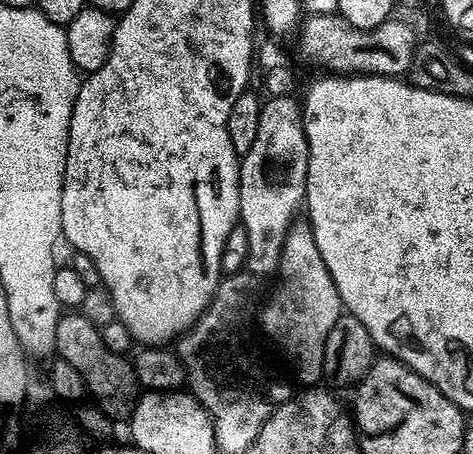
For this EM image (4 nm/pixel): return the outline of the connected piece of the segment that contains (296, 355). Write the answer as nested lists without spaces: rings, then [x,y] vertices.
[[[299,221],[292,226],[279,254],[277,271],[283,274],[283,280],[276,291],[270,292],[262,308],[261,331],[269,338],[276,339],[291,354],[303,385],[318,384],[315,382],[323,379],[325,341],[329,337],[329,329],[337,325],[345,308],[325,261],[321,261],[321,249],[317,249],[310,222]]]

